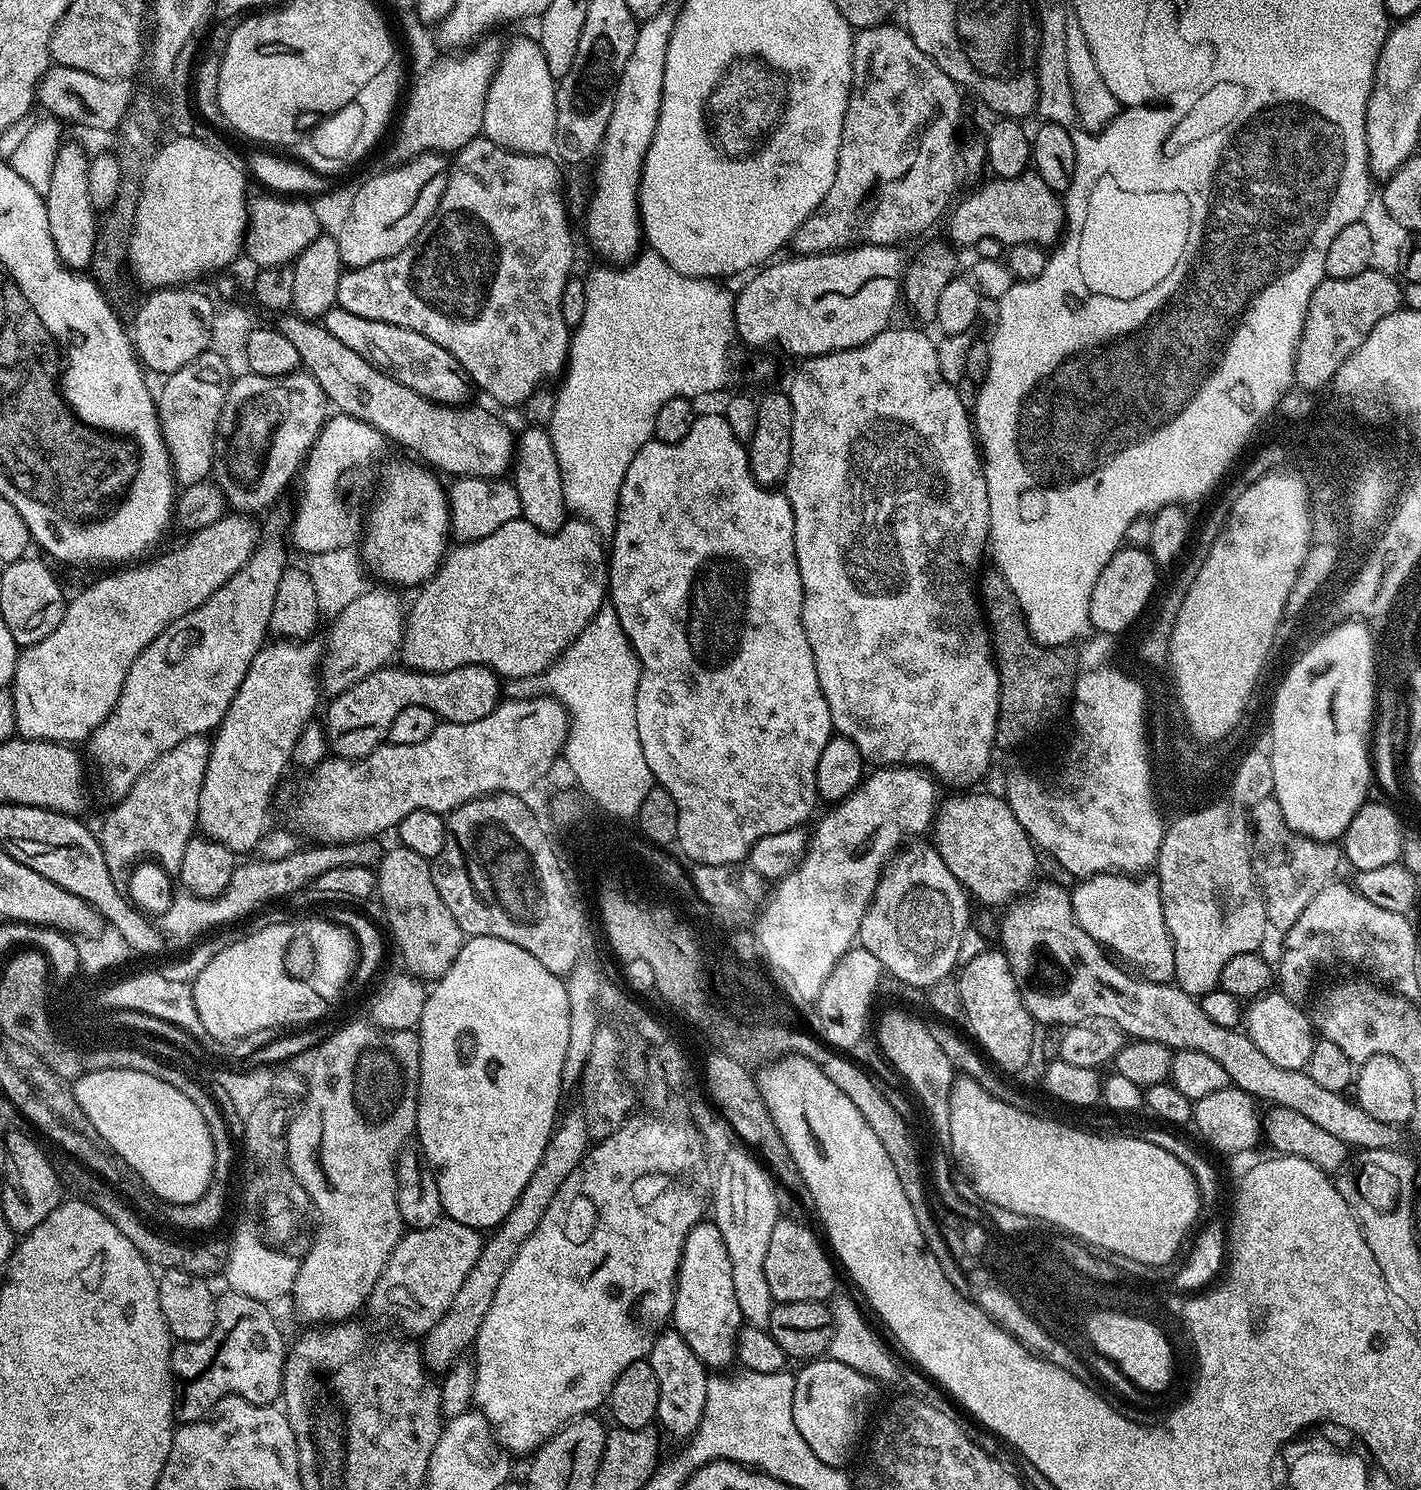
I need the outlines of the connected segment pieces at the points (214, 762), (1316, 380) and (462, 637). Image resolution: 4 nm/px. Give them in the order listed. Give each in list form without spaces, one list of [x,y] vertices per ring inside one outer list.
[[[283,638],[277,639],[275,641],[277,644],[271,644],[271,642],[265,643],[263,646],[260,647],[258,650],[258,654],[254,654],[254,662],[250,662],[250,670],[246,670],[246,678],[242,678],[242,686],[238,686],[238,694],[234,694],[234,698],[230,702],[230,706],[226,710],[226,714],[224,715],[224,721],[220,723],[220,727],[215,729],[214,735],[211,737],[210,743],[212,745],[212,749],[210,750],[210,758],[208,759],[208,765],[206,766],[206,778],[202,782],[202,794],[198,794],[198,818],[196,819],[196,823],[198,825],[199,831],[203,833],[203,835],[207,836],[209,840],[217,840],[218,843],[226,846],[233,852],[234,854],[241,854],[240,852],[248,852],[257,847],[260,843],[260,839],[263,838],[266,829],[269,827],[268,824],[268,803],[272,800],[272,795],[276,792],[276,787],[280,784],[280,779],[284,776],[284,771],[287,768],[290,768],[292,764],[292,755],[294,754],[294,746],[298,742],[298,738],[302,734],[302,730],[307,724],[313,723],[314,717],[312,716],[316,712],[316,707],[320,704],[320,696],[322,697],[322,688],[321,685],[318,683],[318,669],[321,667],[322,664],[322,644],[316,641],[316,638],[309,638],[306,640],[301,640],[299,642],[295,640],[285,640]]]
[[[1375,267],[1367,268],[1354,278],[1325,279],[1314,290],[1308,303],[1304,328],[1300,331],[1300,343],[1296,347],[1294,384],[1308,394],[1316,394],[1320,387],[1329,385],[1338,366],[1362,346],[1366,334],[1386,318],[1386,314],[1397,311],[1402,304],[1402,288],[1384,272]]]
[[[521,518],[514,522],[506,522],[506,526],[498,526],[498,530],[494,530],[494,534],[486,534],[486,538],[470,540],[456,546],[460,548],[454,549],[453,547],[445,555],[436,575],[417,591],[421,592],[417,594],[416,601],[407,609],[404,639],[401,640],[398,649],[399,663],[417,672],[445,672],[467,664],[481,664],[491,668],[501,678],[509,676],[513,682],[539,677],[548,669],[552,661],[560,657],[565,648],[576,641],[578,634],[582,634],[584,627],[599,614],[601,608],[605,607],[606,597],[609,595],[608,565],[610,560],[606,555],[605,545],[603,548],[600,544],[603,544],[602,537],[594,530],[589,520],[568,518],[557,532],[543,532],[538,530],[538,526],[530,526],[530,522]]]

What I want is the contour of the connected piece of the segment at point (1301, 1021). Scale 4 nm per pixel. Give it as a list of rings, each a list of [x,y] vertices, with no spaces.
[[[1269,990],[1263,996],[1257,996],[1246,1008],[1246,1031],[1254,1046],[1258,1046],[1258,1050],[1262,1050],[1270,1062],[1286,1066],[1286,1070],[1307,1069],[1312,1047],[1317,1042],[1313,1021],[1309,1013],[1307,1016],[1300,1007],[1297,1001],[1288,999],[1283,992]]]

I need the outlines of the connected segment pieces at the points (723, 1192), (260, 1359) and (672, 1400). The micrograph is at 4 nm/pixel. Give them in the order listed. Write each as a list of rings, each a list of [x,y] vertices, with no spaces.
[[[747,1147],[732,1148],[720,1160],[720,1169],[714,1172],[714,1191],[710,1204],[716,1207],[714,1223],[722,1230],[722,1242],[726,1242],[726,1254],[730,1254],[730,1271],[734,1274],[734,1298],[738,1298],[741,1317],[755,1328],[767,1329],[772,1313],[773,1298],[766,1282],[766,1250],[770,1247],[770,1234],[781,1219],[778,1204],[778,1184],[768,1168]]]
[[[231,1290],[225,1291],[225,1296],[222,1295],[216,1301],[216,1321],[214,1322],[214,1330],[210,1330],[210,1334],[206,1338],[202,1338],[201,1340],[195,1340],[194,1342],[190,1342],[189,1344],[185,1344],[183,1342],[177,1343],[175,1347],[172,1349],[172,1379],[176,1385],[176,1418],[177,1421],[180,1422],[187,1422],[190,1420],[202,1420],[205,1416],[209,1415],[215,1409],[216,1404],[222,1399],[226,1398],[227,1396],[237,1396],[238,1398],[246,1398],[246,1402],[250,1402],[251,1404],[271,1404],[275,1405],[277,1401],[281,1399],[282,1396],[282,1389],[284,1386],[284,1357],[286,1355],[286,1340],[284,1344],[284,1336],[280,1333],[280,1328],[276,1325],[276,1320],[272,1317],[272,1312],[267,1303],[262,1300],[255,1300],[254,1298],[250,1298],[246,1294],[238,1294],[237,1292],[233,1292]]]
[[[665,1330],[656,1337],[654,1346],[648,1352],[648,1365],[654,1370],[654,1378],[658,1378],[658,1410],[656,1420],[665,1433],[677,1436],[680,1442],[687,1441],[694,1435],[702,1422],[702,1410],[706,1406],[706,1386],[708,1385],[709,1369],[686,1346],[686,1338],[674,1330]]]

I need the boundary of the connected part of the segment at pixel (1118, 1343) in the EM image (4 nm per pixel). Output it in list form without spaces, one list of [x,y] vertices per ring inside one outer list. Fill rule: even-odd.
[[[1101,1312],[1091,1319],[1091,1334],[1091,1347],[1100,1351],[1106,1359],[1120,1364],[1121,1374],[1133,1380],[1138,1387],[1148,1392],[1160,1392],[1173,1381],[1170,1376],[1168,1344],[1164,1344],[1160,1332],[1156,1332],[1156,1328],[1149,1328],[1146,1322],[1137,1318],[1128,1320],[1128,1316],[1123,1314]]]

